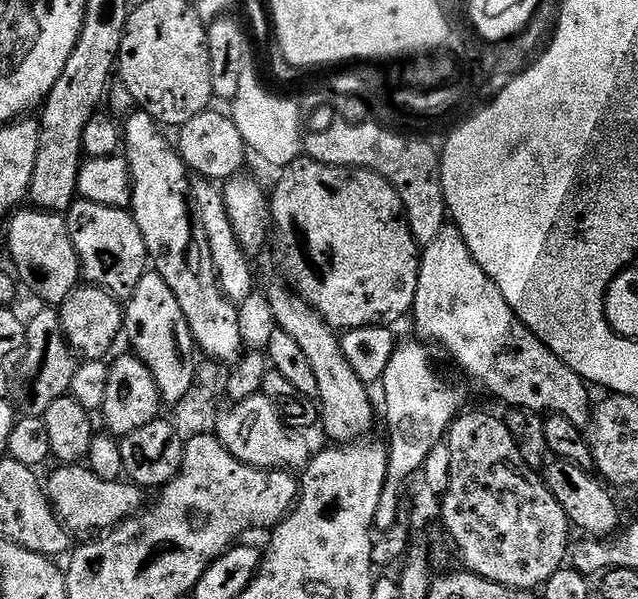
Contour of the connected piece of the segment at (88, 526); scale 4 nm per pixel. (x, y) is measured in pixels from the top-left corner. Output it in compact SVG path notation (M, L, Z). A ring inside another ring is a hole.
M63 463L55 468L46 483L44 480L43 492L61 524L76 538L91 539L113 531L144 504L144 492L132 482L103 480L81 463ZM91 501L99 501L99 520L91 512Z

